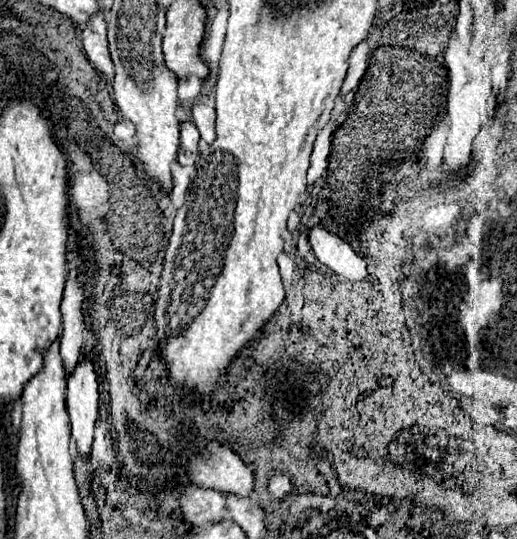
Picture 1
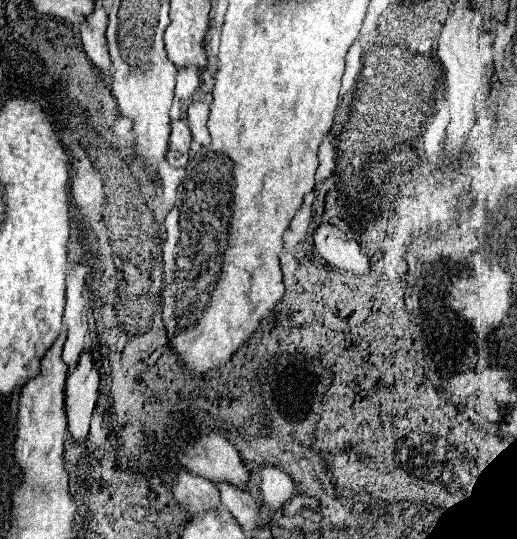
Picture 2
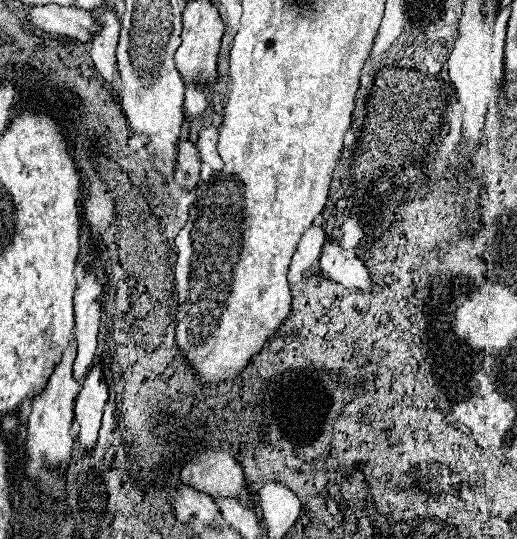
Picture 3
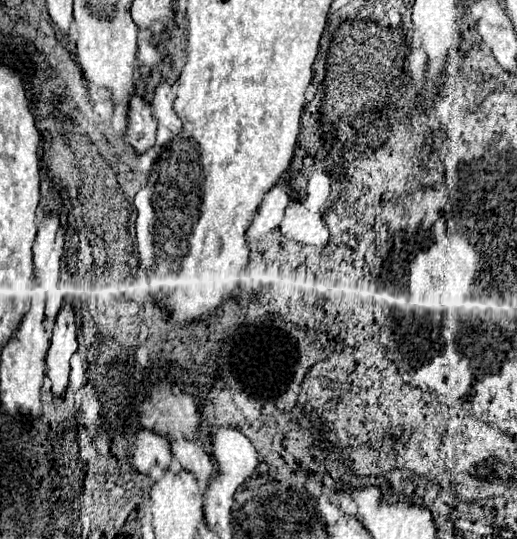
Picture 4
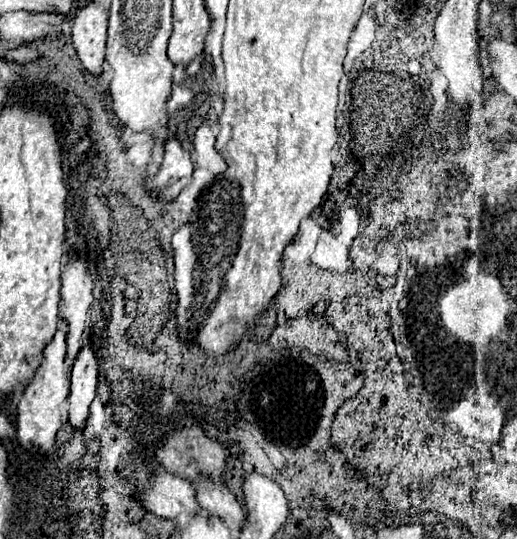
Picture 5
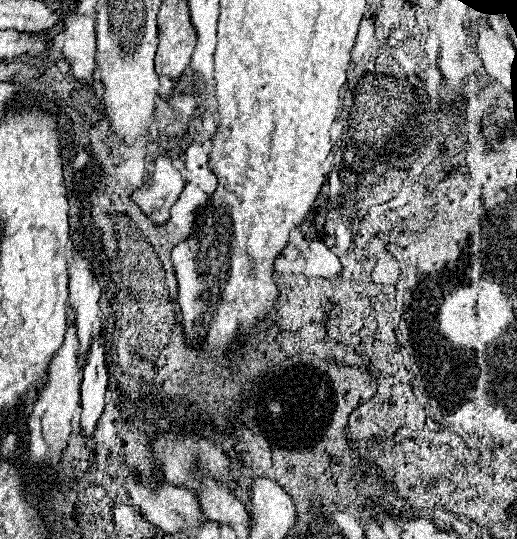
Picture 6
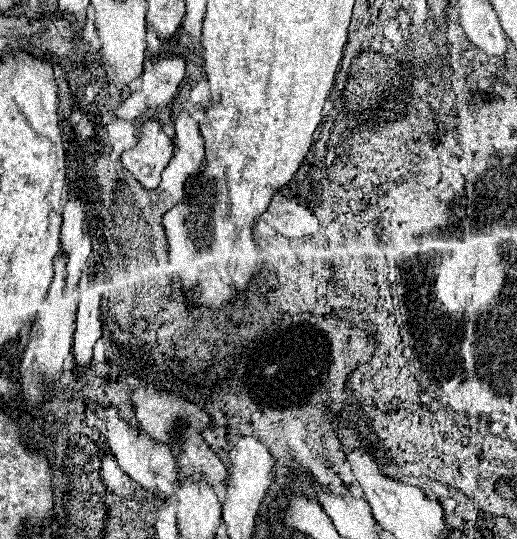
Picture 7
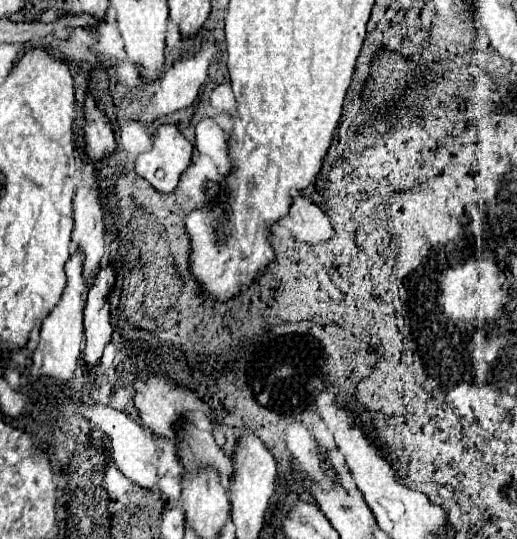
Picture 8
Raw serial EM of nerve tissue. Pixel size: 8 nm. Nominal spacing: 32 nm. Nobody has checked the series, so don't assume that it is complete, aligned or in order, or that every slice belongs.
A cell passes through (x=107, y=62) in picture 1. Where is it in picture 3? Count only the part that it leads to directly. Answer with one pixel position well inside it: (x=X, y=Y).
(x=104, y=44)

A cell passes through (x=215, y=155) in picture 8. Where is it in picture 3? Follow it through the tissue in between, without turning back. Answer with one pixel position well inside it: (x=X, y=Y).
(x=208, y=137)

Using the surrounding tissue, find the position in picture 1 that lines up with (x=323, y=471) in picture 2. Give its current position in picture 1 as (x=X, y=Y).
(x=327, y=467)

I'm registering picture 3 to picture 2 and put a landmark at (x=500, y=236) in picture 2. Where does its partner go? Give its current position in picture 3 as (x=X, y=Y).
(x=509, y=260)

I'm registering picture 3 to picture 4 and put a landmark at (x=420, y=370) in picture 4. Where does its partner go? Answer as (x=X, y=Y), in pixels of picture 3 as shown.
(x=458, y=411)

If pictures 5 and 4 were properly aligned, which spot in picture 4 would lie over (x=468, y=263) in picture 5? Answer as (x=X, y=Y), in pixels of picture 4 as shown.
(x=441, y=224)

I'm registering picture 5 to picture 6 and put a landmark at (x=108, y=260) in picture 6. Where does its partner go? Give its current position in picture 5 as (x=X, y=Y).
(x=106, y=248)

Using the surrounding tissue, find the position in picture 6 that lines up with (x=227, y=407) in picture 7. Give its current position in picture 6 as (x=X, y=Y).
(x=238, y=440)

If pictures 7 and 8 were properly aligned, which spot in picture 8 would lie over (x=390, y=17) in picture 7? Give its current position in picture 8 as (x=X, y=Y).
(x=411, y=17)

